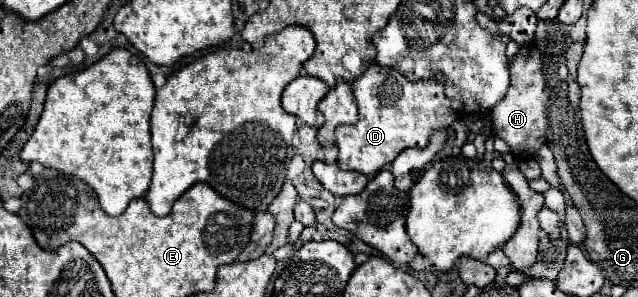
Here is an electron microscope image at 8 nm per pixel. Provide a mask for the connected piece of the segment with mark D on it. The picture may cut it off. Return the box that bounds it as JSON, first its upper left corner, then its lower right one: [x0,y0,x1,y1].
[336,63,458,177]

